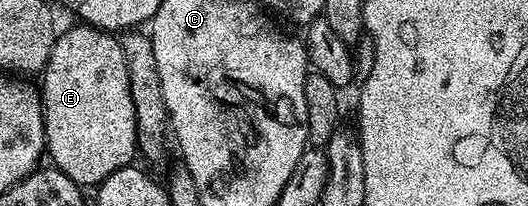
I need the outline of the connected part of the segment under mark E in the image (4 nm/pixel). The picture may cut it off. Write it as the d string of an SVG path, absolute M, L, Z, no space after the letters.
M74 23L71 29L57 34L52 55L40 74L42 114L46 132L46 153L51 157L53 168L59 169L68 179L80 187L101 185L112 171L120 171L135 160L138 153L136 131L136 107L132 107L132 95L128 87L128 63L124 63L121 40L115 34L95 25Z

